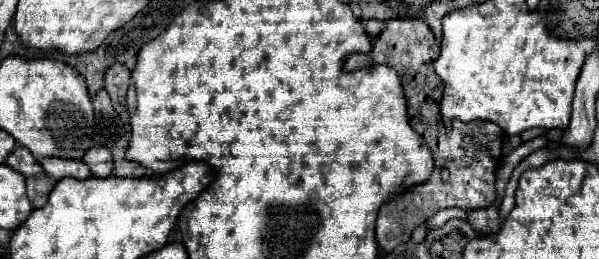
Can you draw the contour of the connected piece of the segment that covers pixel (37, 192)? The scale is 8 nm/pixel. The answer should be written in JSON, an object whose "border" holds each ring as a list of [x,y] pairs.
{"border":[[[37,174],[37,176],[31,176],[25,180],[27,182],[27,196],[33,204],[33,208],[39,208],[47,202],[47,196],[55,184],[53,178],[49,178],[47,174]]]}

